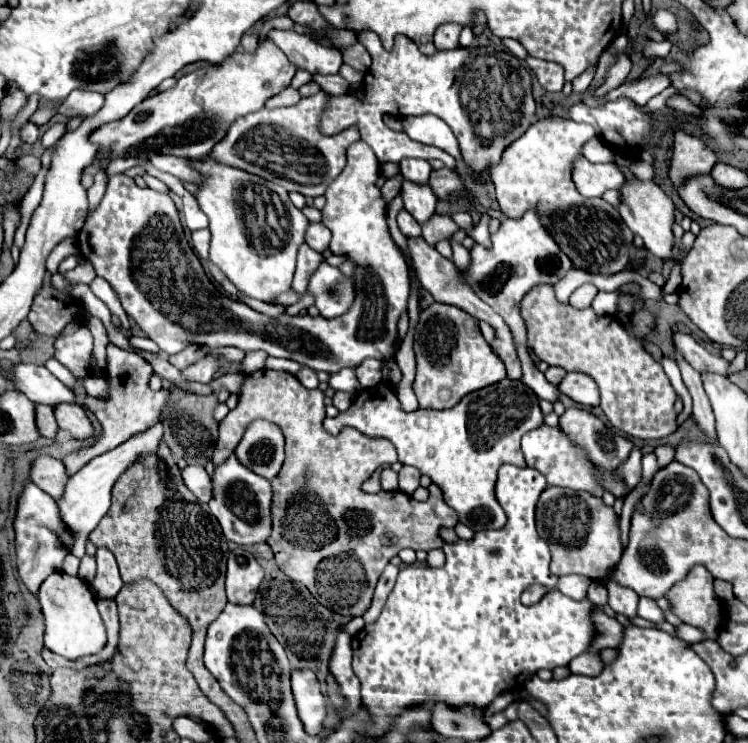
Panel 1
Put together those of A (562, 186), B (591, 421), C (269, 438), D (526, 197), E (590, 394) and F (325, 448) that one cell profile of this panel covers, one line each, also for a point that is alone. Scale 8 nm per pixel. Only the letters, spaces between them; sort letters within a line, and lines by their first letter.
A D
B
C
E
F

